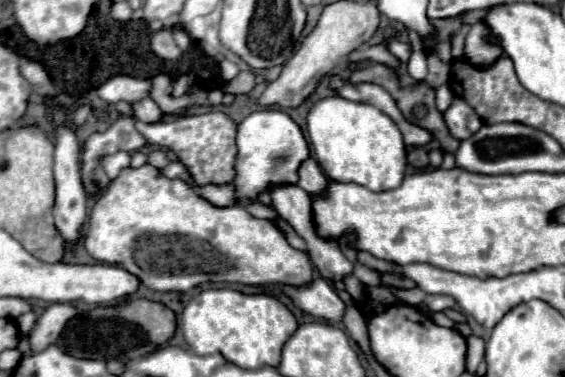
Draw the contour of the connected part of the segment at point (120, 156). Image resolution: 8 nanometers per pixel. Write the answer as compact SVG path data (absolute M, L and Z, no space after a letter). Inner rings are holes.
M117 152L117 154L111 154L109 158L105 158L107 176L109 176L109 178L117 178L119 172L129 166L129 160L131 160L129 152Z

